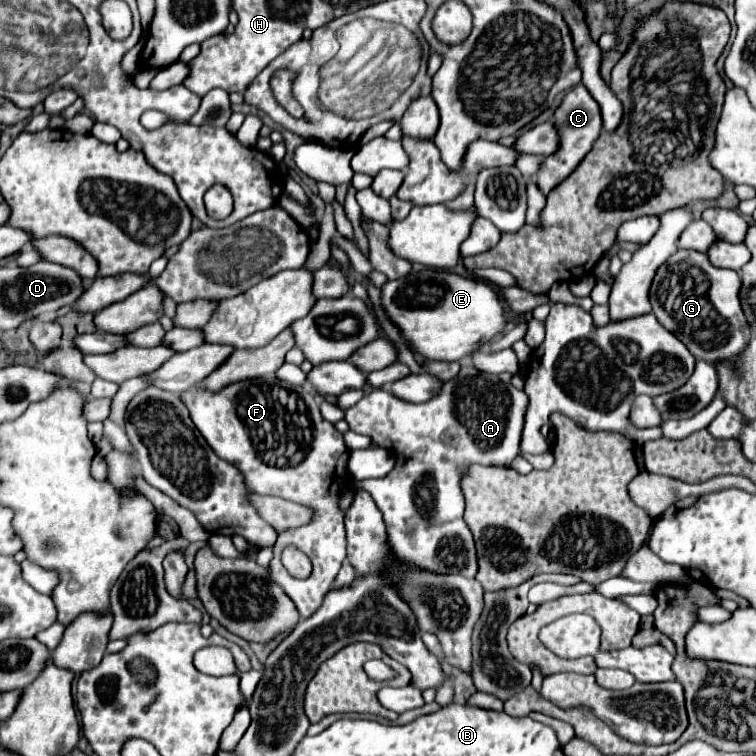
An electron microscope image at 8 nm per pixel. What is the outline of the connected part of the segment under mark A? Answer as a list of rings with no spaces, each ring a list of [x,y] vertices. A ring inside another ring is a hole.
[[[469,364],[461,366],[455,378],[443,382],[429,402],[411,404],[373,388],[345,412],[353,432],[371,436],[379,447],[391,445],[395,452],[395,468],[381,480],[363,480],[361,488],[373,496],[383,512],[387,542],[399,564],[405,562],[405,566],[417,566],[433,574],[457,572],[475,578],[479,568],[477,550],[471,530],[463,522],[461,476],[471,464],[511,466],[519,452],[525,406],[523,390],[503,384],[495,374],[479,372]],[[441,520],[447,522],[441,524]],[[409,522],[423,524],[409,530]]]

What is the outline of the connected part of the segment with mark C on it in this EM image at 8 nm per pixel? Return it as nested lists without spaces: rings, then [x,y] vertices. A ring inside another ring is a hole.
[[[579,84],[573,90],[569,90],[561,102],[561,106],[555,110],[553,118],[557,124],[557,130],[561,134],[561,150],[557,150],[557,154],[547,156],[547,160],[543,162],[539,174],[537,174],[537,186],[539,190],[547,196],[557,184],[563,182],[563,178],[567,178],[577,166],[579,162],[587,156],[587,152],[591,150],[593,142],[597,140],[599,132],[601,132],[601,112],[599,106],[593,102],[593,96],[587,94],[585,86]]]

